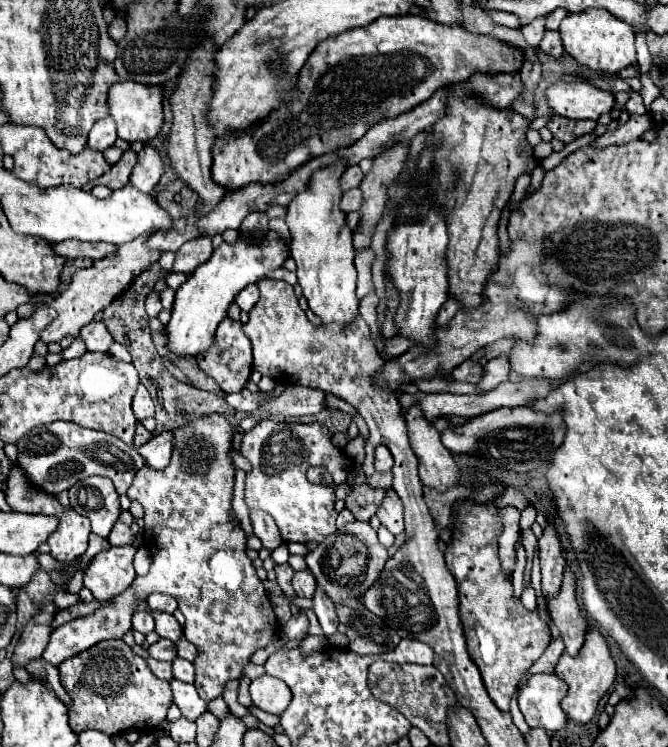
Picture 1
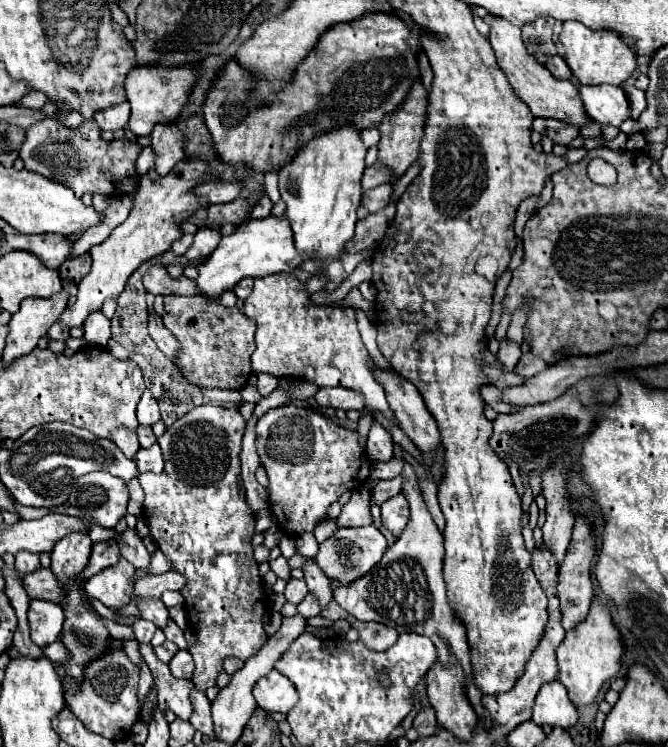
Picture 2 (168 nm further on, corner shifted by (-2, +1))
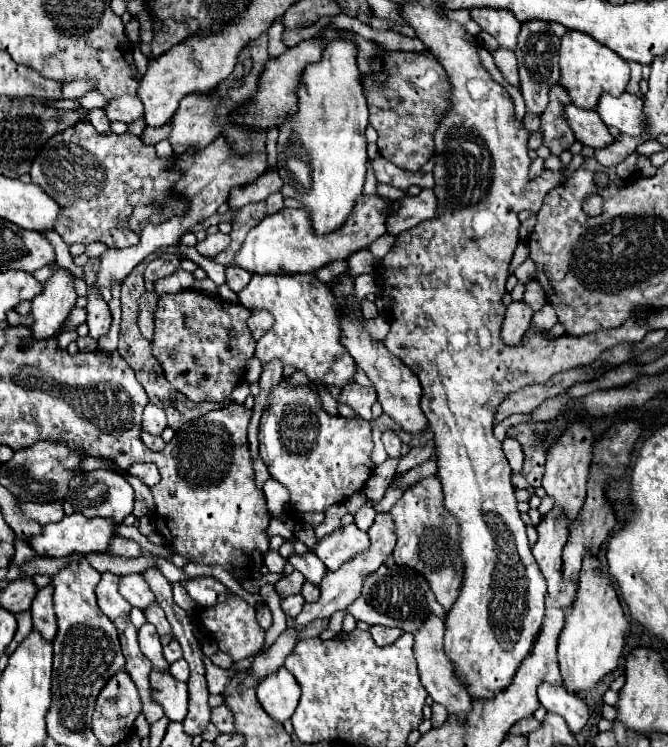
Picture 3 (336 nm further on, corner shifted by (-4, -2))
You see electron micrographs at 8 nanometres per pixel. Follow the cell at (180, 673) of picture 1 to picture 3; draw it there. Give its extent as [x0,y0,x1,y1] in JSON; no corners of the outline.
[170,658,188,682]

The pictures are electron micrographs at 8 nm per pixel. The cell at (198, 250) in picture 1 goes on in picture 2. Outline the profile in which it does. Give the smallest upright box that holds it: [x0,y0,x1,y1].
[186,227,220,259]

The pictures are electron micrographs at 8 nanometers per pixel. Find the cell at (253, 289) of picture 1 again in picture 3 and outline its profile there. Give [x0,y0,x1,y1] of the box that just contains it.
[226,266,252,292]

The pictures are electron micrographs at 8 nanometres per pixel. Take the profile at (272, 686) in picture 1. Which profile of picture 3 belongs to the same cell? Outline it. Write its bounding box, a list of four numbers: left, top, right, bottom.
[256,666,300,722]

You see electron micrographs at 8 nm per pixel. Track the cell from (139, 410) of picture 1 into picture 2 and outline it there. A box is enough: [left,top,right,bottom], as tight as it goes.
[138,391,160,425]

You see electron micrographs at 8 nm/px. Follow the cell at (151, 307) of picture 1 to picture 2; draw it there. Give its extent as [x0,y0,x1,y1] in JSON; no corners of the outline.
[142,265,198,295]

